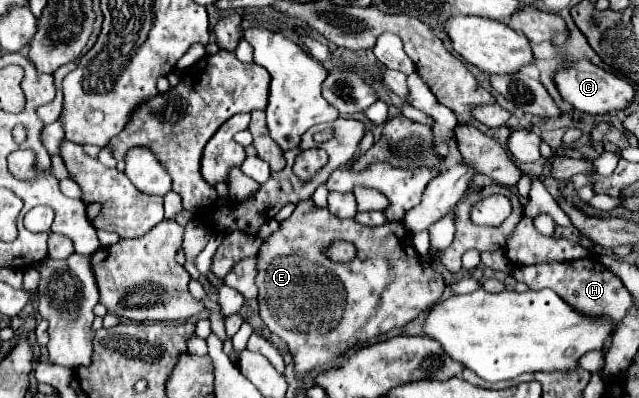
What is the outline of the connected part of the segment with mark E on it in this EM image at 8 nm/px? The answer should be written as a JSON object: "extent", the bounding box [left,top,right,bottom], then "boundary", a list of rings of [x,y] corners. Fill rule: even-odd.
{"extent":[256,201,446,381],"boundary":[[[302,201],[302,203],[298,203],[296,209],[294,209],[294,213],[292,213],[286,221],[280,223],[280,229],[274,231],[274,233],[262,243],[262,247],[260,247],[260,251],[258,251],[258,275],[256,275],[256,285],[258,285],[258,309],[260,309],[260,317],[262,317],[262,321],[266,323],[266,327],[268,327],[272,333],[276,333],[276,335],[288,345],[288,351],[290,351],[292,357],[294,357],[294,371],[296,371],[296,379],[298,379],[298,381],[304,381],[304,379],[308,379],[308,377],[314,377],[314,375],[316,375],[318,371],[322,371],[324,367],[330,367],[340,355],[344,355],[344,351],[348,351],[348,349],[352,349],[352,347],[356,347],[356,345],[360,345],[360,343],[364,343],[364,341],[368,341],[368,339],[374,339],[374,337],[382,335],[382,333],[386,333],[386,331],[390,331],[390,329],[404,327],[406,323],[410,323],[412,319],[416,319],[422,311],[434,307],[434,305],[440,301],[440,297],[442,297],[442,293],[444,293],[444,287],[446,287],[442,275],[438,275],[432,267],[424,267],[424,265],[422,265],[422,261],[420,261],[420,257],[418,257],[418,253],[416,253],[416,249],[414,249],[414,245],[412,245],[412,235],[406,231],[406,227],[404,227],[402,223],[396,223],[396,221],[394,221],[394,223],[384,223],[384,225],[380,225],[380,227],[362,227],[362,225],[358,225],[354,219],[338,219],[338,217],[330,215],[328,209],[318,209],[312,201]],[[338,239],[340,239],[340,241],[350,241],[350,243],[356,247],[356,257],[350,259],[350,263],[334,263],[334,261],[330,261],[330,259],[326,257],[326,253],[324,253],[326,247],[328,247],[332,241],[338,241]]]}

